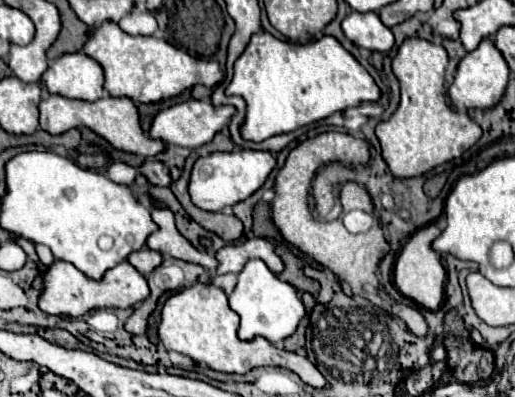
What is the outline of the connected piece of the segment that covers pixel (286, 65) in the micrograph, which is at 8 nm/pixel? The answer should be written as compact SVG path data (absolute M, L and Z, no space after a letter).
M261 31L251 37L251 43L235 61L233 79L225 95L239 95L247 103L247 117L241 127L243 139L263 141L363 101L377 101L381 91L367 69L333 35L323 35L313 43L301 45L279 41L271 33Z

